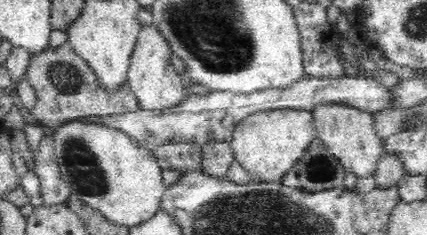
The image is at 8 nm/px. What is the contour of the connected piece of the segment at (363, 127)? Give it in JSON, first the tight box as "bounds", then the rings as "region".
{"bounds":[310,100,384,178],"region":[[[336,100],[316,102],[310,112],[313,131],[336,154],[346,172],[353,172],[358,178],[374,173],[384,147],[383,139],[376,133],[373,113]]]}

